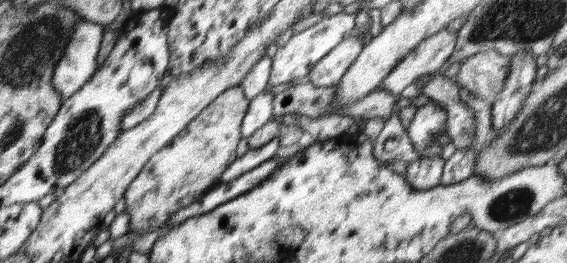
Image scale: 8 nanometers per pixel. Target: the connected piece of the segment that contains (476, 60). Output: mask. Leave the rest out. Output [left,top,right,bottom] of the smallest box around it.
[458,51,510,98]

